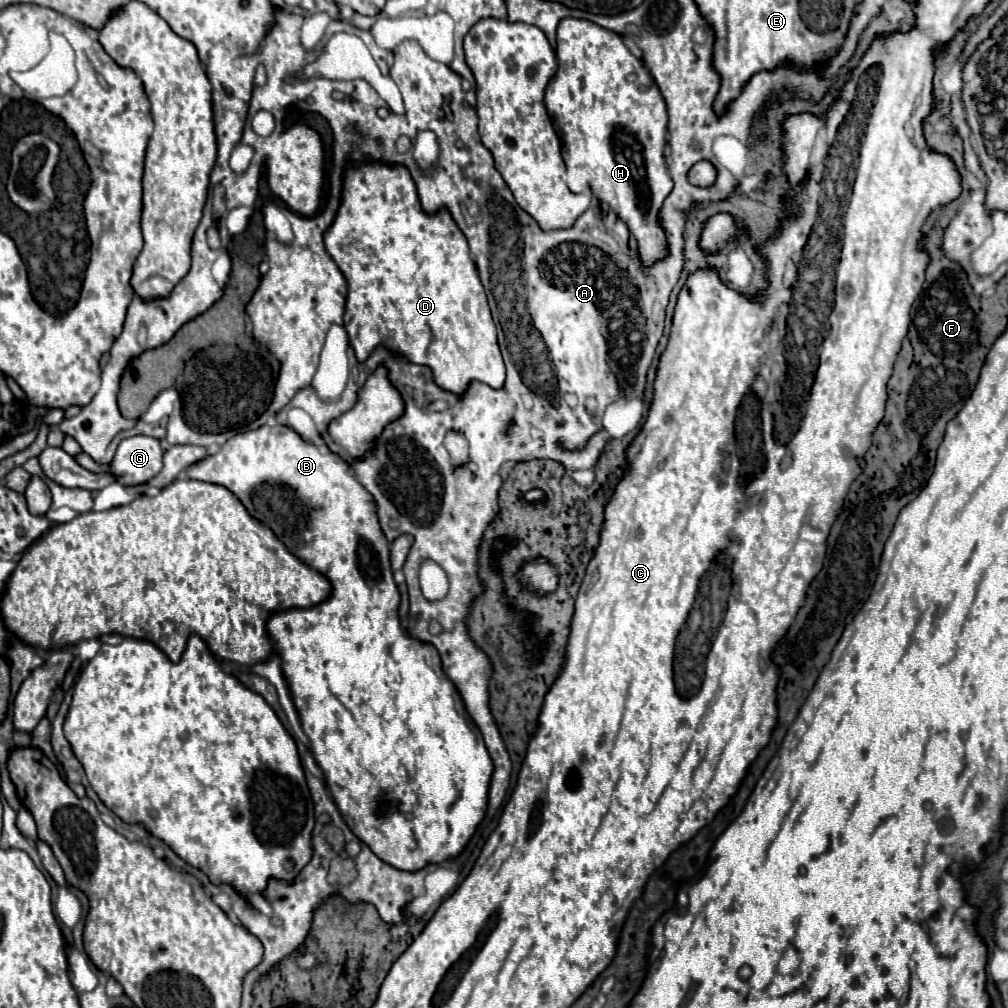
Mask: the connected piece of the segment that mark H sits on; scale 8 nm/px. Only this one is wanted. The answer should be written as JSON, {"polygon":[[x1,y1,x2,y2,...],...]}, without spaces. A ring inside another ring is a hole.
{"polygon":[[562,18,556,30,556,58,558,70,546,88,546,108,562,134,562,156,570,178,590,184,596,200,616,212,628,226,638,244,644,264,652,264,666,256,664,230,658,226,658,210,672,190,672,180,666,170,664,144,668,132,668,112,664,98,654,82,650,70,636,58,624,40,590,20]]}

